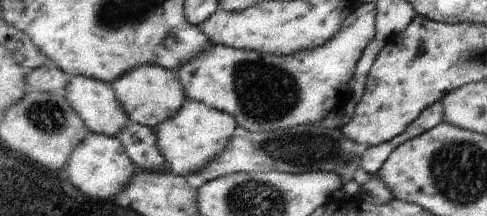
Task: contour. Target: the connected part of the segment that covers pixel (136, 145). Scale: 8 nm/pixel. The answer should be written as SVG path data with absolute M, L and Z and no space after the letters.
M129 120L116 138L139 171L159 173L161 168L169 167L157 149L157 137L150 127Z

